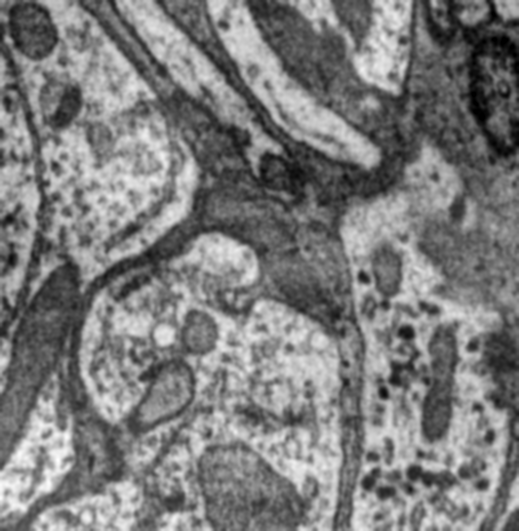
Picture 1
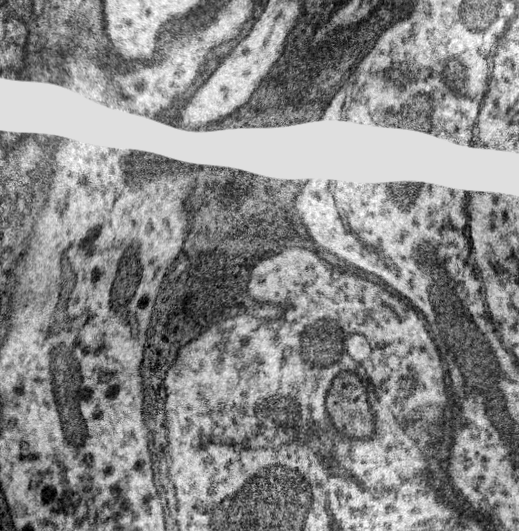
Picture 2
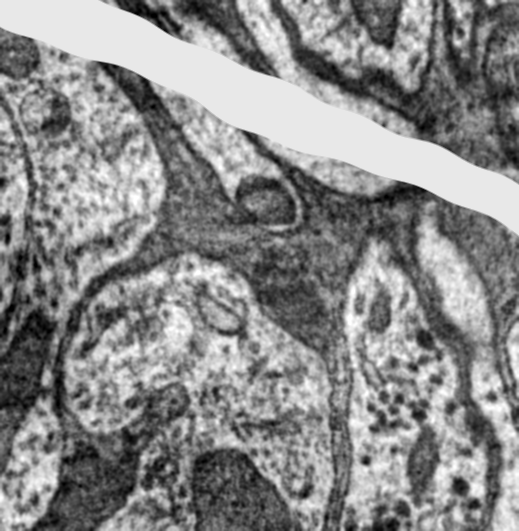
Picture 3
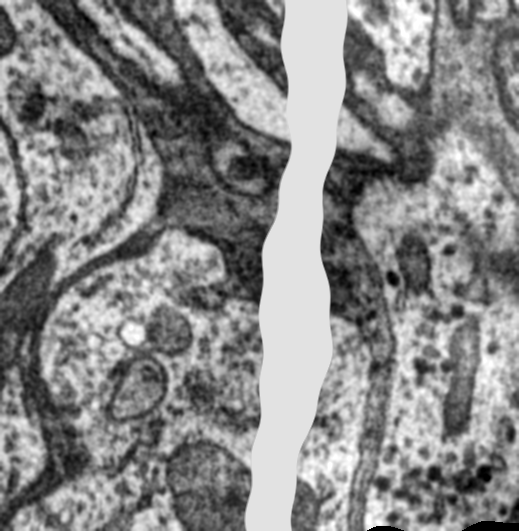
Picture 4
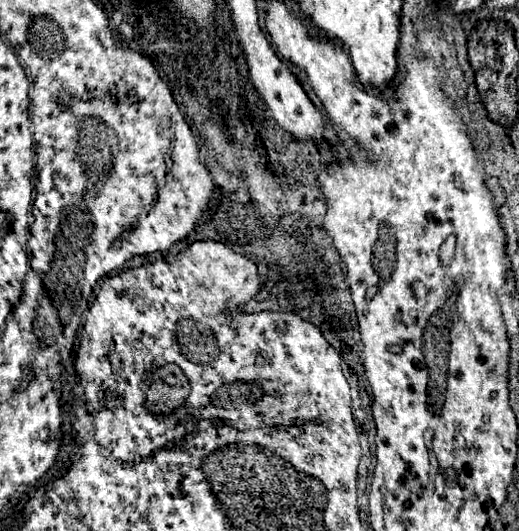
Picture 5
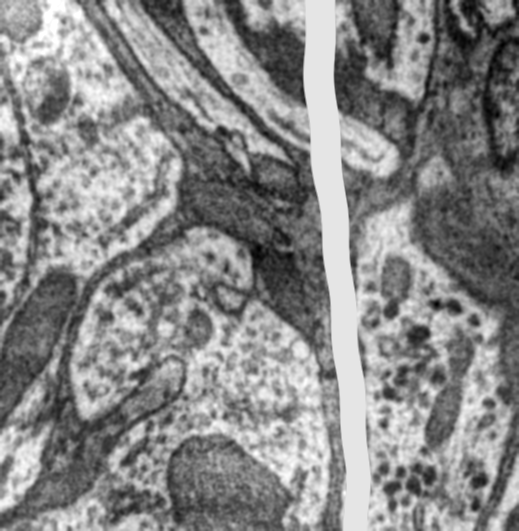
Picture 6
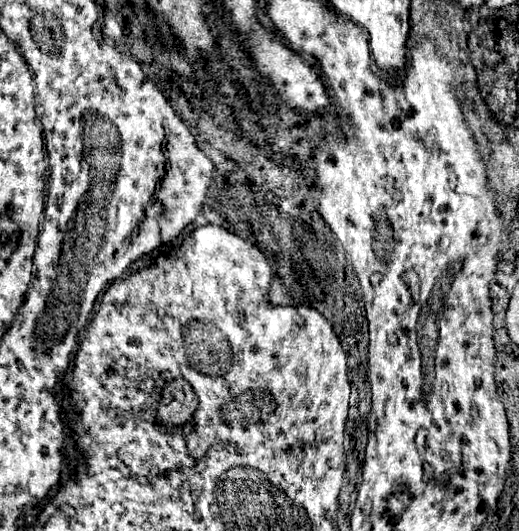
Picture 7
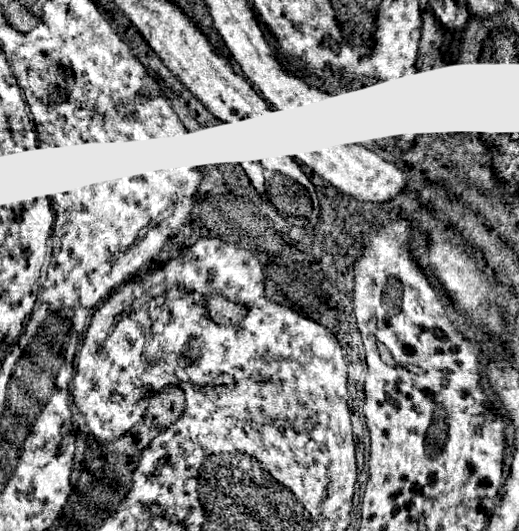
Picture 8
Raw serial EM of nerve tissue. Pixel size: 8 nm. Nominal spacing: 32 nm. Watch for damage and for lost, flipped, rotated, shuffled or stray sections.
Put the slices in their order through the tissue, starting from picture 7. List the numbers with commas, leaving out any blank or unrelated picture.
7, 5, 2, 4, 1, 6, 8, 3

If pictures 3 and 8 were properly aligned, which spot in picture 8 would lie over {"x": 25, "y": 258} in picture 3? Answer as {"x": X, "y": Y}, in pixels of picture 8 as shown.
{"x": 44, "y": 278}

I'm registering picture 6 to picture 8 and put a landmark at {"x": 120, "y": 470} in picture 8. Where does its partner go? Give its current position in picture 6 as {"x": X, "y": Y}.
{"x": 96, "y": 452}

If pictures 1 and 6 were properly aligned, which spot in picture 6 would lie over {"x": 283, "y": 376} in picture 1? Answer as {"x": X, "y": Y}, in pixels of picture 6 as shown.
{"x": 269, "y": 379}

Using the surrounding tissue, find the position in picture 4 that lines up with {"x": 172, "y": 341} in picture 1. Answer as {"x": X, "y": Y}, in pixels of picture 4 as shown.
{"x": 142, "y": 339}

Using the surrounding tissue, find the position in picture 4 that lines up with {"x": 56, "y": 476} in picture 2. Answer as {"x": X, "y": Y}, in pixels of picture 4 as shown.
{"x": 477, "y": 455}

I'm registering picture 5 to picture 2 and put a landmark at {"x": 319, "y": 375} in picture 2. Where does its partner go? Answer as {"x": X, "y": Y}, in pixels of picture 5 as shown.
{"x": 198, "y": 369}

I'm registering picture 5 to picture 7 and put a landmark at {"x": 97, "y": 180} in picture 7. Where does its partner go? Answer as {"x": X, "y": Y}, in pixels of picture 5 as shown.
{"x": 88, "y": 182}

